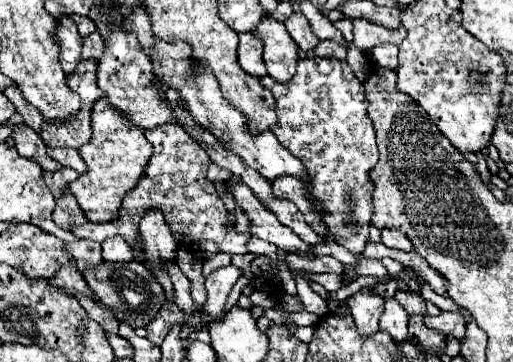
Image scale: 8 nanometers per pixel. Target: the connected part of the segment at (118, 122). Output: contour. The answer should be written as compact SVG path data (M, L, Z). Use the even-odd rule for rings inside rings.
M107 97L95 101L91 111L91 141L79 149L79 155L87 163L87 171L81 173L71 185L69 191L77 197L77 203L83 215L89 221L105 223L117 217L121 199L129 189L133 189L143 175L147 161L151 159L151 143L145 139L143 131L119 113L119 109L107 103Z

